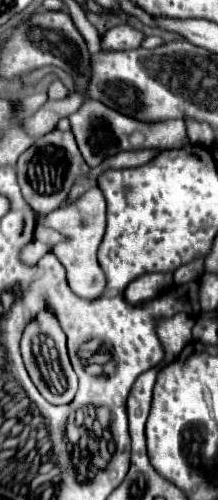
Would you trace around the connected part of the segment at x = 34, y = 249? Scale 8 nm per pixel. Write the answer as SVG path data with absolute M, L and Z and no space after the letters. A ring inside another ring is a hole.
M32 242L32 244L26 246L26 250L22 250L22 258L24 258L28 264L36 264L38 258L46 252L46 248L48 248L48 246L44 246L44 244L40 244L40 242Z

